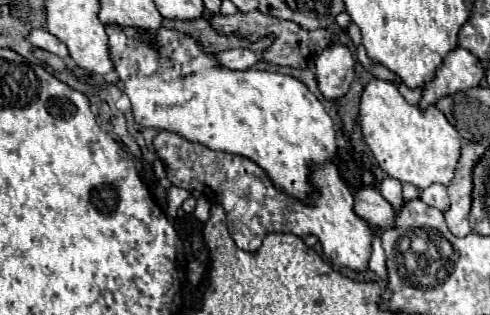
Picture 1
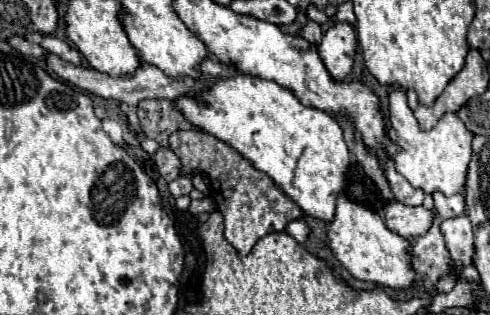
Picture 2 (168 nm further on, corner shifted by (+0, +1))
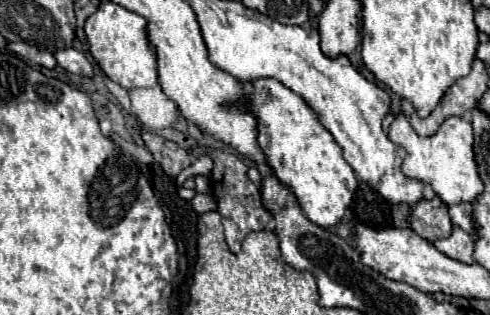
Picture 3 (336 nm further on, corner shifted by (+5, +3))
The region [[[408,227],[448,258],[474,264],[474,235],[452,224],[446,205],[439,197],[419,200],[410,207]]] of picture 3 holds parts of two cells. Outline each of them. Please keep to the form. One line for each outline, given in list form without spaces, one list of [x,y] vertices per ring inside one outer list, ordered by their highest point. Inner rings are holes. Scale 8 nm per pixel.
[[[439,197],[422,199],[410,207],[408,227],[430,243],[451,235],[453,224],[446,205]]]
[[[453,225],[449,237],[434,240],[432,246],[452,260],[458,260],[463,264],[474,264],[474,235],[467,233],[457,225]]]

